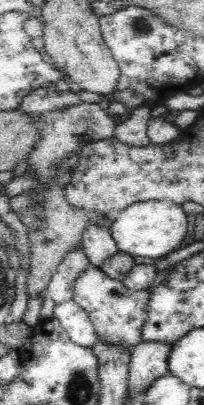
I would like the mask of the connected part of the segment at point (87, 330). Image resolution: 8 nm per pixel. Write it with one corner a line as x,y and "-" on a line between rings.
74,299
55,304
54,316
59,319
66,335
82,347
92,347
95,342
96,331
87,311
83,310

